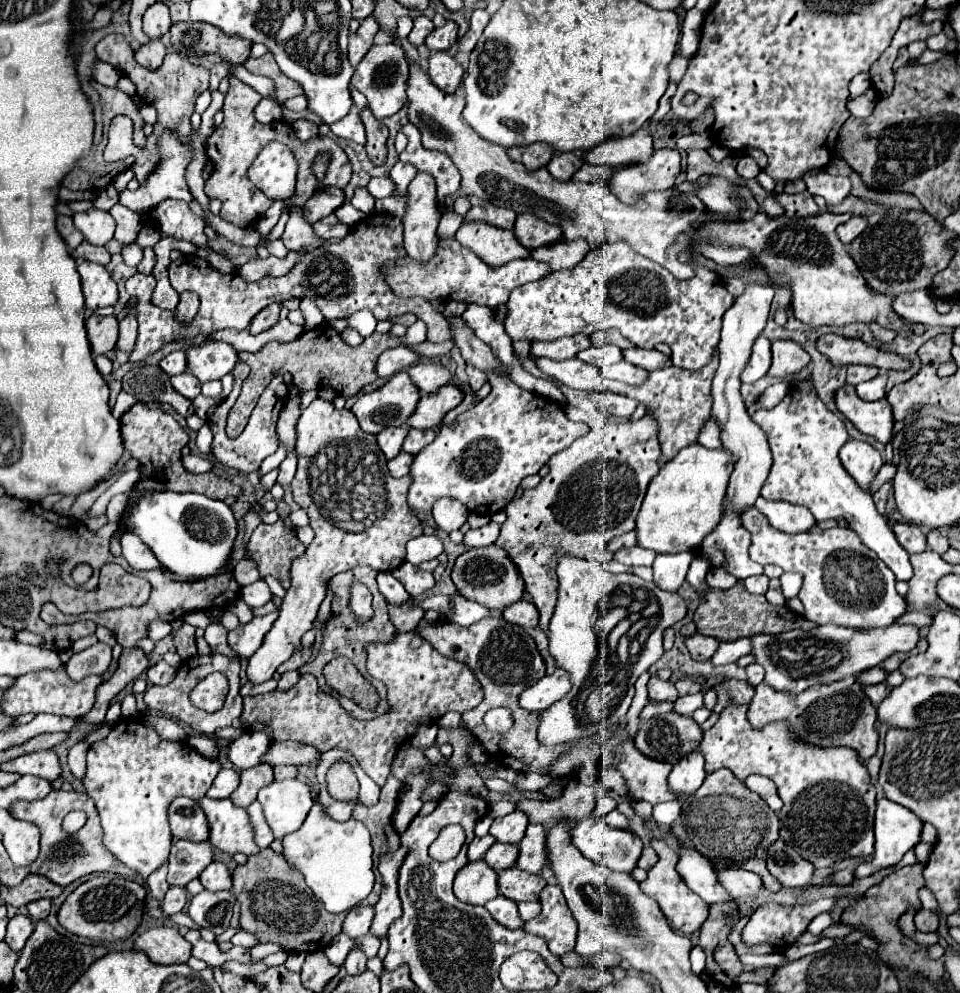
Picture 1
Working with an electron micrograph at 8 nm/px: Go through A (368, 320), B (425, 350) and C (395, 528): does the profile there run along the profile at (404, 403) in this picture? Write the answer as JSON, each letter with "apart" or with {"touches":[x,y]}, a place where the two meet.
{"A":"apart","B":"apart","C":{"touches":[360,425]}}

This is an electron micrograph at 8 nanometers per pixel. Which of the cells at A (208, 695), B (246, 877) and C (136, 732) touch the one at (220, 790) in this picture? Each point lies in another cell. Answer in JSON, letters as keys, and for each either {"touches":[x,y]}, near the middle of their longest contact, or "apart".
{"A":"apart","B":"apart","C":{"touches":[212,781]}}

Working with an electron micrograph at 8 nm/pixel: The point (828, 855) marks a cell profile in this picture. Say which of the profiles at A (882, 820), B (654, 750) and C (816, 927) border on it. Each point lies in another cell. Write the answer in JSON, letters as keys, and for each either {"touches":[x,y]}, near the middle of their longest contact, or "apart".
{"A":{"touches":[873,829]},"B":{"touches":[701,740]},"C":"apart"}

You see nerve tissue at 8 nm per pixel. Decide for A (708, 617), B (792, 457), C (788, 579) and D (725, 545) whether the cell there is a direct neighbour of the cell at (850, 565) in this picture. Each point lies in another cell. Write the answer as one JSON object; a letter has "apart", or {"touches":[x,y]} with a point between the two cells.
{"A":{"touches":[810,620]},"B":{"touches":[873,551]},"C":{"touches":[801,578]},"D":{"touches":[750,543]}}

